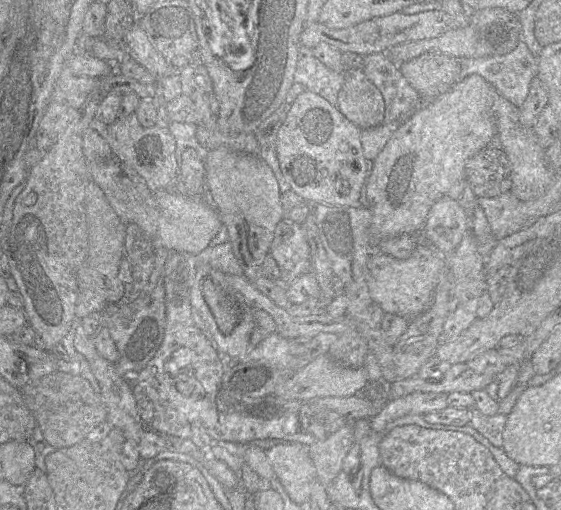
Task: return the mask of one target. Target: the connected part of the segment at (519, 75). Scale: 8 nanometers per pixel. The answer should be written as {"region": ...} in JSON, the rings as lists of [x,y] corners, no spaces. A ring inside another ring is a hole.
{"region":[[[521,34],[519,44],[508,54],[479,58],[461,58],[459,59],[459,62],[461,63],[461,68],[457,82],[472,74],[478,74],[483,77],[503,98],[517,107],[522,106],[526,100],[531,82],[537,77],[538,74],[538,58],[530,51],[527,44],[523,42]]]}

